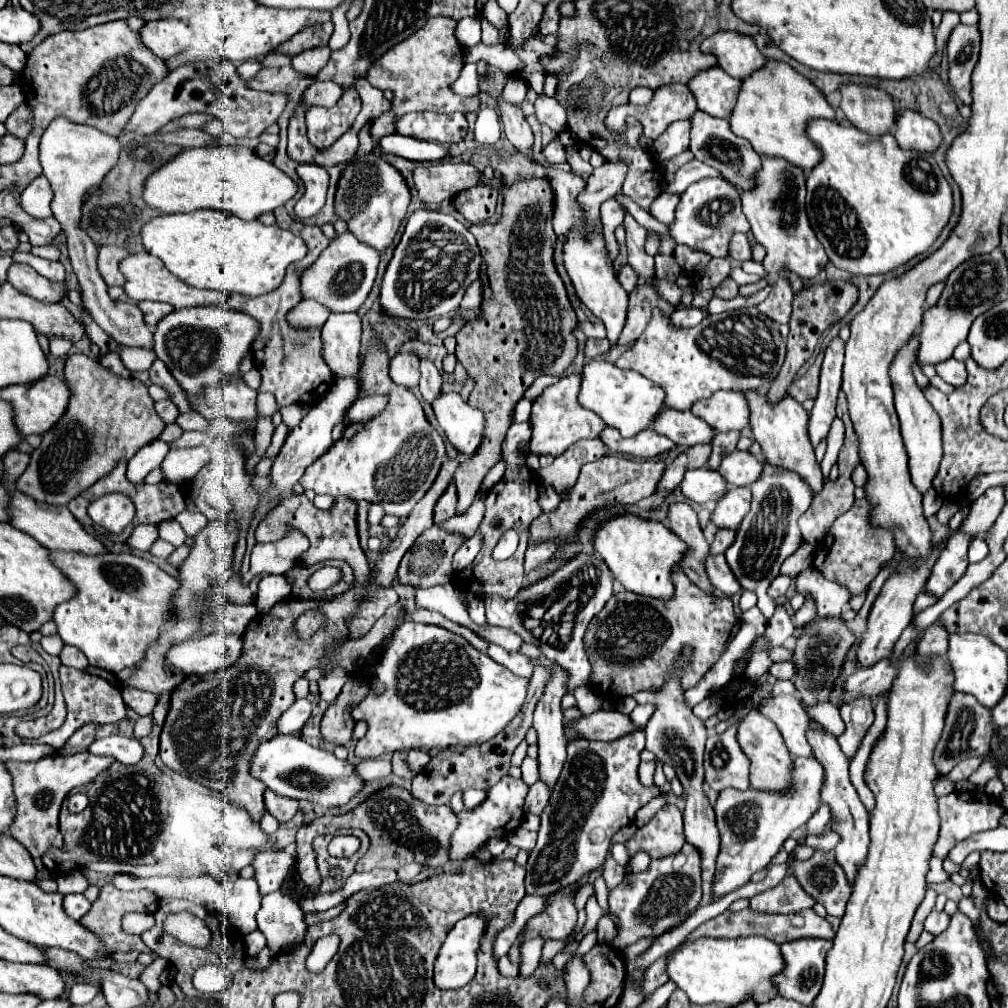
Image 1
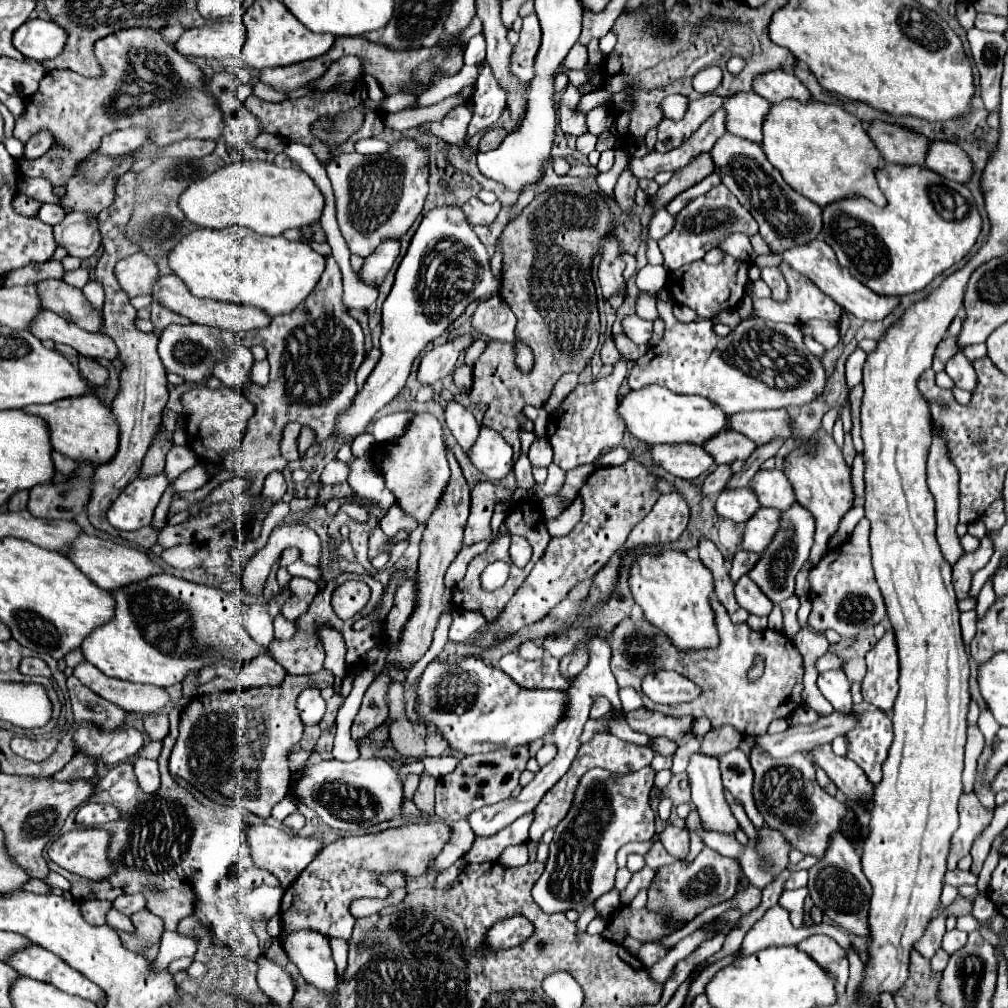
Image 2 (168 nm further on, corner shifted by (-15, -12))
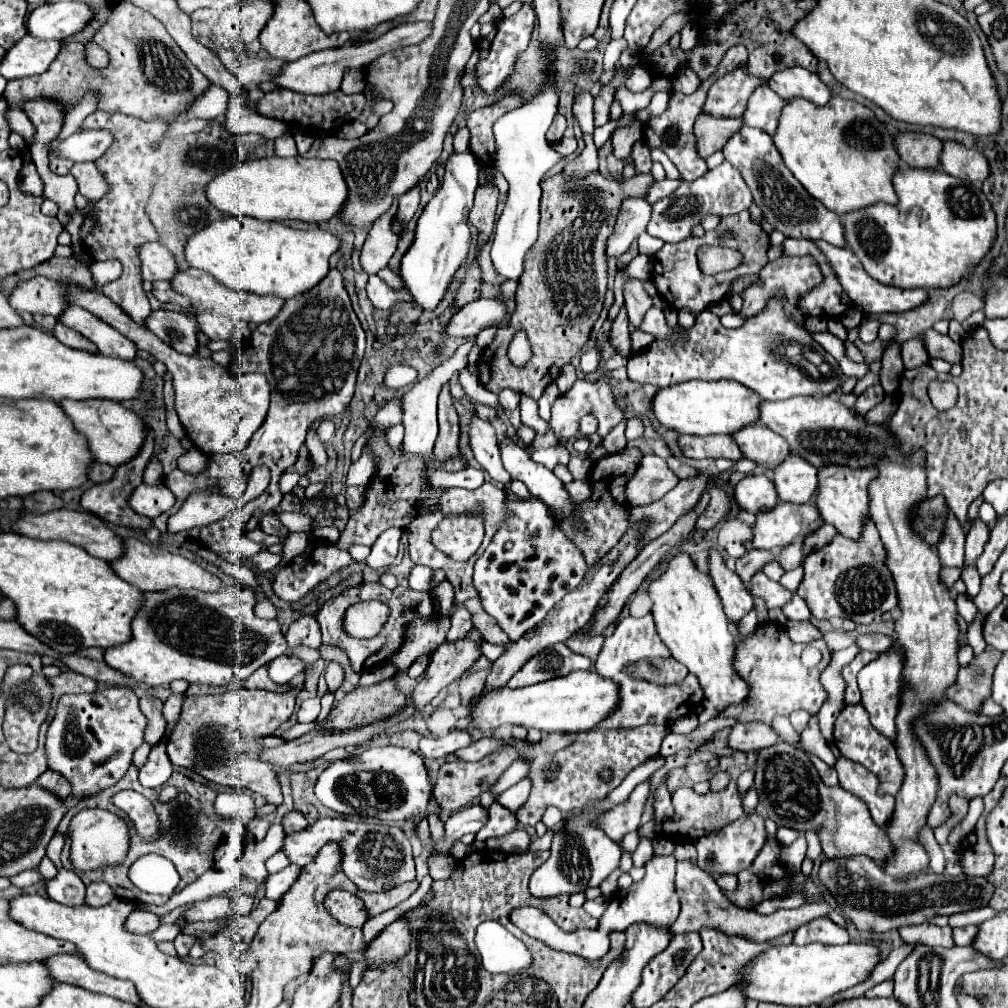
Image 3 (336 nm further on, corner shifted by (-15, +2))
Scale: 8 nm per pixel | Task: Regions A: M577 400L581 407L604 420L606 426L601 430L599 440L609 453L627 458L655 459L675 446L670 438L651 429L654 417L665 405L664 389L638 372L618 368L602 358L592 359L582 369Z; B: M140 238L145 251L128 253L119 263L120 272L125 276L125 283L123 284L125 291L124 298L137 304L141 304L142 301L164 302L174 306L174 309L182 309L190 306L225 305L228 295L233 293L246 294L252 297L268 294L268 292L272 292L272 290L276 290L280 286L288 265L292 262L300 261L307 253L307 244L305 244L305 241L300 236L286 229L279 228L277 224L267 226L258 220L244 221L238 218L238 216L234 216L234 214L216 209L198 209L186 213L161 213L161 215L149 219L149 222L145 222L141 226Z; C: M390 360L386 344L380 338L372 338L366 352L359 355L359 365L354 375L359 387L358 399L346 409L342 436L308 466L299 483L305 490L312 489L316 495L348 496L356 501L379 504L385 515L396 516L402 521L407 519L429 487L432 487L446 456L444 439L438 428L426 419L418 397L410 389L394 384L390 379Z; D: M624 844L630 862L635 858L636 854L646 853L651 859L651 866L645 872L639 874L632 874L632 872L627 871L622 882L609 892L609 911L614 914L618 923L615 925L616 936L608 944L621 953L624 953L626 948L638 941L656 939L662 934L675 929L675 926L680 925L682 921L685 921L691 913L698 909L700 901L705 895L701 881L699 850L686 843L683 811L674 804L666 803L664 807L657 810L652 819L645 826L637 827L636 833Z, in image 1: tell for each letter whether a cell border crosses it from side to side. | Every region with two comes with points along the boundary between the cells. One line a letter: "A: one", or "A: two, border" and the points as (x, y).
A: two, border (606, 425), (614, 427), (624, 437), (629, 437), (648, 426), (650, 427)
B: two, border (145, 251), (157, 257), (181, 281), (194, 287), (218, 289), (228, 294)
C: two, border (358, 399), (383, 395), (386, 398), (384, 406), (373, 416), (345, 426)
D: two, border (685, 842), (673, 855), (651, 860)

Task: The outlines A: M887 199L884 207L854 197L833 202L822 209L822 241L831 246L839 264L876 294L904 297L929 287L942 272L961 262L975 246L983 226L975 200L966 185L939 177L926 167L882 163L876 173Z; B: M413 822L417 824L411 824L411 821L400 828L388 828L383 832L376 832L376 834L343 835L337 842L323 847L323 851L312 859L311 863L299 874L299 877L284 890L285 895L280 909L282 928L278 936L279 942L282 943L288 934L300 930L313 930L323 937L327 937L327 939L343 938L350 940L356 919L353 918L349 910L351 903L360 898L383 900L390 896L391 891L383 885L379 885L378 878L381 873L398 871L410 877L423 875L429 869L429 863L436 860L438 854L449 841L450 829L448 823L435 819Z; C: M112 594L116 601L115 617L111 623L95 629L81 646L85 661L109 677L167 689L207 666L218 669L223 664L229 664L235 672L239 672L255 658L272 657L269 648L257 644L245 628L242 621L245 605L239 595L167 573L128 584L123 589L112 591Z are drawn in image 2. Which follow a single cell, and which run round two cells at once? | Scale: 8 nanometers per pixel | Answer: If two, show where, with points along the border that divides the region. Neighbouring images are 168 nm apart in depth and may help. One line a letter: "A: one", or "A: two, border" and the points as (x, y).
A: one
B: one
C: one

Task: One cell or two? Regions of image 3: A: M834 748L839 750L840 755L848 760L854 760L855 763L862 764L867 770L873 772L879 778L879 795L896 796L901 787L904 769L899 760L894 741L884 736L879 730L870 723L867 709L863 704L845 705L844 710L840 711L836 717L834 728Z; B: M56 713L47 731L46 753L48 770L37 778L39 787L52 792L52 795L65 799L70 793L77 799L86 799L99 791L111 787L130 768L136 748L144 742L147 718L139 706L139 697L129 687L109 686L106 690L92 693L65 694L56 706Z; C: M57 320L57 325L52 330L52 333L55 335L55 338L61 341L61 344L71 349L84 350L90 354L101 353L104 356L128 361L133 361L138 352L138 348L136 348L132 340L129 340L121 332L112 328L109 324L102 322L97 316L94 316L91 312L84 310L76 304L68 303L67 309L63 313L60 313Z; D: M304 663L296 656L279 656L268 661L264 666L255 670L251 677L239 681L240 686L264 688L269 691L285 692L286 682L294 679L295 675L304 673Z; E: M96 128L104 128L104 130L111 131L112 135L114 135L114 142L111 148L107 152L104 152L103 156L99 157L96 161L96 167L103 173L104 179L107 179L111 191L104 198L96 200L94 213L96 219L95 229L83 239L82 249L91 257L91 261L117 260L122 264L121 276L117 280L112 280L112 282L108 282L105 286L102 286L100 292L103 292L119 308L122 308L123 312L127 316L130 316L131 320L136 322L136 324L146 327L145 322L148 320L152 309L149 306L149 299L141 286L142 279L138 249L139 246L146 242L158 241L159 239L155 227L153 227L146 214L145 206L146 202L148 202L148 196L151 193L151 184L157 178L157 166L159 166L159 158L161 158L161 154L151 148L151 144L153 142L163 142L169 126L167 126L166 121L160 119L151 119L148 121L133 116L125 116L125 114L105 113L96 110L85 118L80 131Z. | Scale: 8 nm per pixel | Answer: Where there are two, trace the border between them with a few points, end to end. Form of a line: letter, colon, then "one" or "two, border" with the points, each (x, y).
A: one
B: two, border (48, 769), (59, 771), (70, 782), (72, 792)
C: two, border (58, 322), (84, 335), (99, 352)
D: two, border (267, 664), (267, 675), (273, 681), (285, 684)
E: one

